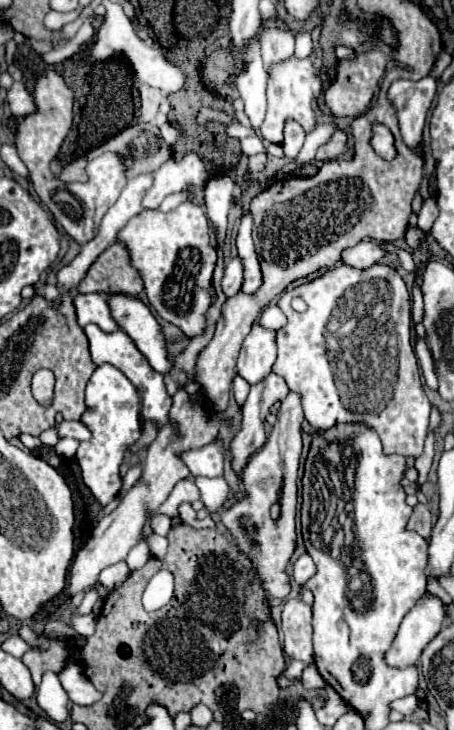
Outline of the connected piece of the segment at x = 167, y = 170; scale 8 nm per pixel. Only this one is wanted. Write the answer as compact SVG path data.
M187 151L179 161L171 157L157 169L153 187L143 199L143 207L157 209L167 195L185 191L189 187L203 187L209 183L209 179L211 173L207 171L205 161L197 151Z

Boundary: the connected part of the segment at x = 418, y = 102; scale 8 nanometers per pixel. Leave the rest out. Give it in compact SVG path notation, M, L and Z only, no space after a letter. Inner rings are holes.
M421 79L417 83L397 81L389 89L389 99L397 109L399 129L409 149L417 149L423 143L423 127L435 97L435 89L435 79Z

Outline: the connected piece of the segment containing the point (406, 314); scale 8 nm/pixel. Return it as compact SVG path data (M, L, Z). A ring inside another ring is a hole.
M337 265L309 283L287 289L279 299L279 307L289 323L277 331L279 353L273 371L287 381L289 389L303 395L305 419L311 427L323 431L335 423L361 421L379 433L385 455L399 453L403 457L419 457L429 431L431 403L419 379L417 357L411 345L409 291L399 273L387 265L373 265L359 273L351 273L349 265ZM295 297L305 301L305 313L293 311L291 299Z

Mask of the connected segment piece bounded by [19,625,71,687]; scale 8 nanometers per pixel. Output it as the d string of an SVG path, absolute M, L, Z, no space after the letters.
M27 625L19 629L19 637L31 647L23 655L23 663L29 667L35 687L41 683L41 675L45 671L59 673L67 665L71 649L63 639L51 639L45 635L37 635Z

